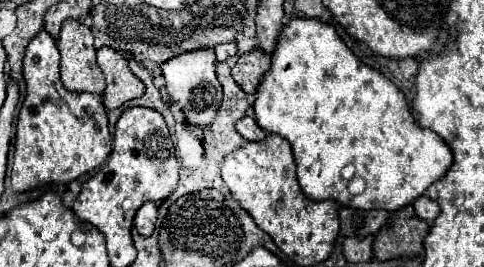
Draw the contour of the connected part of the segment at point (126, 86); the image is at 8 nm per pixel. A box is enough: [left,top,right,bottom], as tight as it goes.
[98,47,144,109]

